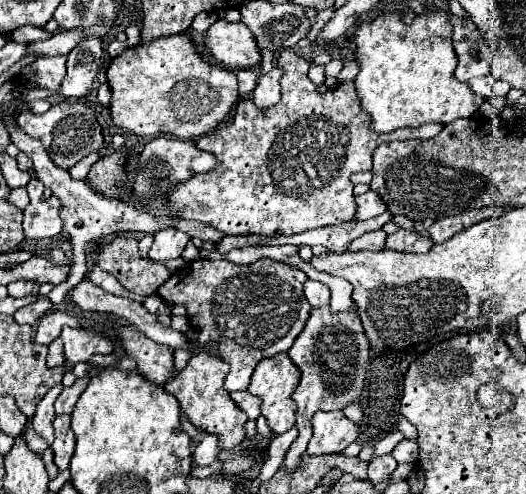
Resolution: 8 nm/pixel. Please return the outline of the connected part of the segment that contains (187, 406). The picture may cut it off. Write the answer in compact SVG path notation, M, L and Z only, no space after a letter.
M193 354L187 362L187 366L177 372L171 382L167 382L165 390L169 394L173 394L179 404L181 410L185 412L185 416L195 424L205 428L207 432L217 432L219 434L219 446L223 450L233 450L241 444L241 440L245 438L245 420L247 416L243 414L243 410L239 410L239 406L235 406L235 402L231 400L231 394L223 388L223 380L229 372L229 364L219 360L219 358L211 358L209 354Z

